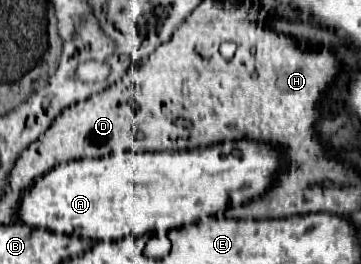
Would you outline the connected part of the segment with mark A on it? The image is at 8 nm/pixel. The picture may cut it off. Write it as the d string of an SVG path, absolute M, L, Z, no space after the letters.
M253 139L225 141L193 151L127 151L101 159L81 159L59 165L37 179L21 199L19 219L29 227L45 227L93 241L167 233L245 205L249 199L259 199L265 187L273 187L277 167L281 167L281 151L253 143Z

